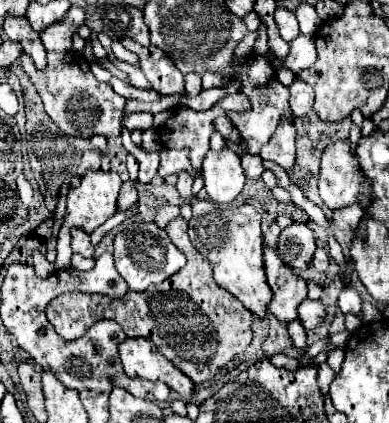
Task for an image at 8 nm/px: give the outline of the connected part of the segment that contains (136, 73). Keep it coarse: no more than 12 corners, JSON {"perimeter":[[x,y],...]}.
{"perimeter":[[115,58],[115,66],[131,76],[135,88],[151,88],[139,68]]}

